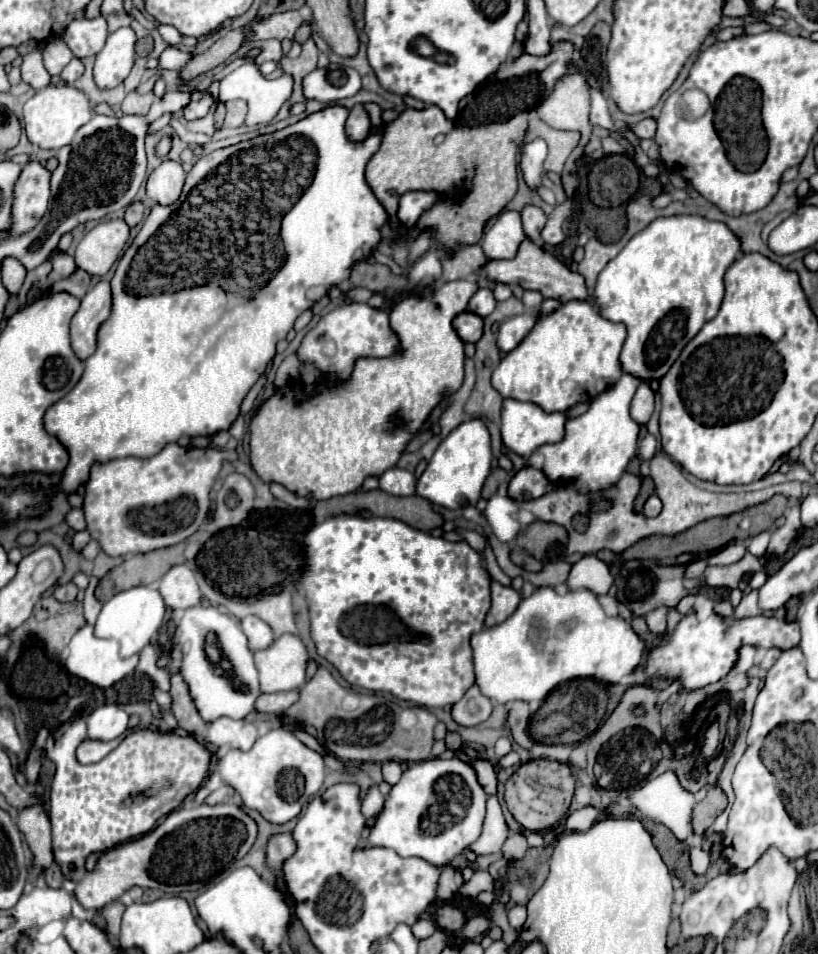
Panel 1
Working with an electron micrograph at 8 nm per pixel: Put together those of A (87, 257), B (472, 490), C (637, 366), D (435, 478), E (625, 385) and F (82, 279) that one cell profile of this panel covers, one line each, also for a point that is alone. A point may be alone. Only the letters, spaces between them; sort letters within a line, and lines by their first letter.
A
B D
C
E
F

